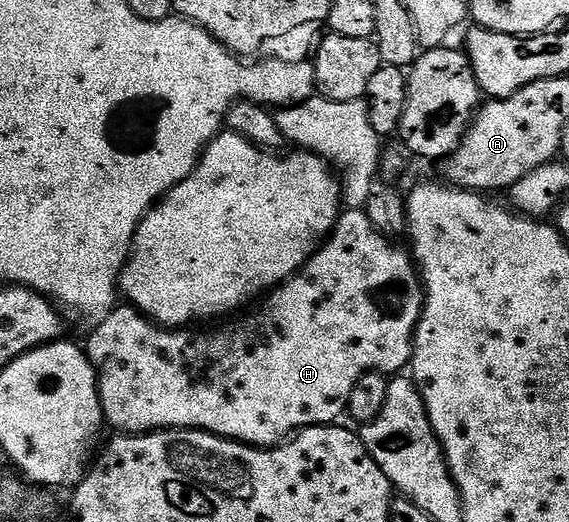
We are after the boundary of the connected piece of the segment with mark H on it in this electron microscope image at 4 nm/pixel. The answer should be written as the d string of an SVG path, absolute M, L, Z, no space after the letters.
M346 209L344 213L338 217L337 224L333 228L332 234L325 239L323 245L318 249L317 253L309 259L309 263L305 265L304 270L299 274L293 275L289 281L284 282L282 286L278 286L276 290L272 291L260 303L261 311L258 314L253 314L250 318L241 318L238 322L230 324L226 330L209 330L206 334L192 334L192 329L189 328L162 328L155 322L149 321L144 314L140 314L139 311L133 309L128 304L118 305L111 313L107 316L107 320L96 323L92 327L93 335L89 338L89 346L87 345L87 353L89 359L93 362L93 367L97 369L99 375L99 385L101 387L101 407L105 413L106 423L111 427L114 426L114 431L122 434L151 434L154 430L205 430L209 434L214 434L220 438L230 438L233 442L243 442L247 446L259 446L262 448L272 448L288 439L290 435L299 430L306 430L309 426L327 426L338 421L337 418L340 414L344 415L349 409L349 401L351 400L351 388L355 388L355 384L359 384L359 380L365 374L379 373L386 376L396 375L398 372L410 365L413 356L413 336L417 332L417 323L421 321L421 307L425 305L425 291L423 289L423 278L419 273L418 267L415 265L410 251L408 249L400 250L397 244L394 244L390 239L386 238L385 235L375 229L371 224L371 220L365 215L364 209Z

